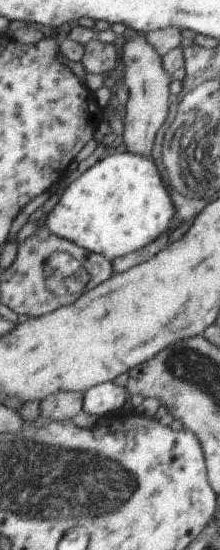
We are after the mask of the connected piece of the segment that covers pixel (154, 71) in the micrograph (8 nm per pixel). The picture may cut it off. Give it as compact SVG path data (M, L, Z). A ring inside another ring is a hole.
M137 34L133 38L128 36L129 40L121 50L120 68L125 71L121 82L129 88L129 100L123 108L122 119L126 127L120 140L131 153L151 159L155 138L174 104L169 104L169 84L172 78L163 66L163 57L155 52L155 48L145 40L144 35Z

